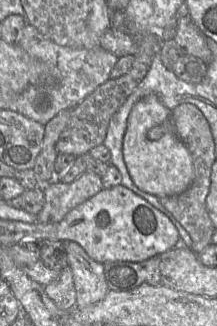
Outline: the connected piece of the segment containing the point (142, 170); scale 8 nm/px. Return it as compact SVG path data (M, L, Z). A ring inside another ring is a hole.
M144 96L132 107L123 138L123 160L133 183L142 191L157 198L176 196L186 191L194 179L191 155L173 132L166 132L158 140L150 140L148 131L165 123L171 114L159 98Z

